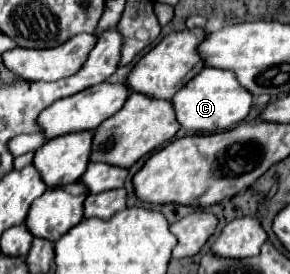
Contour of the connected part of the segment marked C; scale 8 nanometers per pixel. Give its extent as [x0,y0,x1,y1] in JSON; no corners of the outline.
[173,68,253,132]

